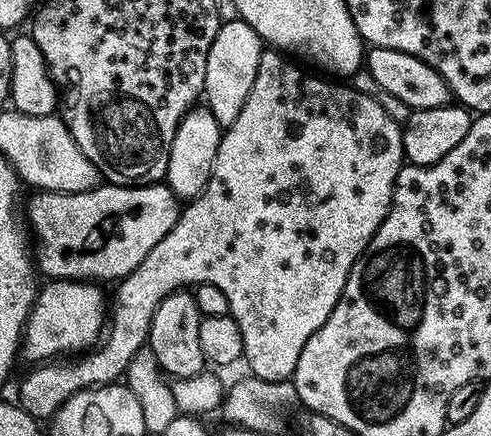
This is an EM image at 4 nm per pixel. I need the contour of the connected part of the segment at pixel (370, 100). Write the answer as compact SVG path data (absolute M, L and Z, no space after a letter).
M263 49L260 56L260 68L256 72L256 80L252 80L248 100L244 104L244 108L240 108L240 116L236 116L236 120L231 126L225 127L220 140L220 148L216 148L216 164L212 164L212 176L208 180L204 192L197 198L187 201L181 207L172 232L168 232L168 236L164 236L164 240L160 240L160 244L156 244L156 248L152 248L152 252L148 252L148 256L144 256L144 260L140 260L138 267L128 277L117 283L118 291L114 294L114 302L112 298L108 306L108 329L105 331L100 345L83 353L77 360L51 360L45 364L35 365L34 371L19 384L16 402L24 412L31 414L35 420L49 420L73 394L79 393L81 390L89 390L91 387L117 383L125 375L129 362L137 350L147 345L152 316L156 312L156 308L160 308L160 304L170 294L185 291L187 288L197 288L204 282L216 284L216 288L220 288L220 292L224 292L224 296L228 296L229 315L236 320L244 340L242 353L244 363L246 362L247 368L250 369L247 371L253 377L271 384L293 379L296 360L300 360L300 352L304 352L304 344L308 344L308 340L312 340L312 332L320 329L324 320L328 320L328 316L332 316L332 308L336 308L336 304L344 292L344 284L348 280L356 260L366 251L366 246L372 240L372 236L376 236L380 224L388 216L394 195L396 176L402 171L404 165L402 126L396 120L392 120L392 116L388 116L388 112L384 112L384 108L380 108L375 95L356 92L353 85L339 84L337 81L327 80L325 77L322 77L323 79L313 78L312 75L305 74L297 64L299 65L297 61L291 60L281 50Z

